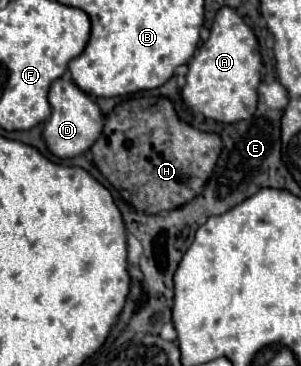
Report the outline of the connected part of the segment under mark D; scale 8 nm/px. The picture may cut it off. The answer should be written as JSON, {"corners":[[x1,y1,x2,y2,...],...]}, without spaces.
{"corners":[[61,77,51,85,49,105,51,105,51,117,45,121,43,141,55,157,73,159,73,157,85,153,101,135,103,115,101,115,97,103,89,95,85,95,73,81,69,81,69,77]]}

